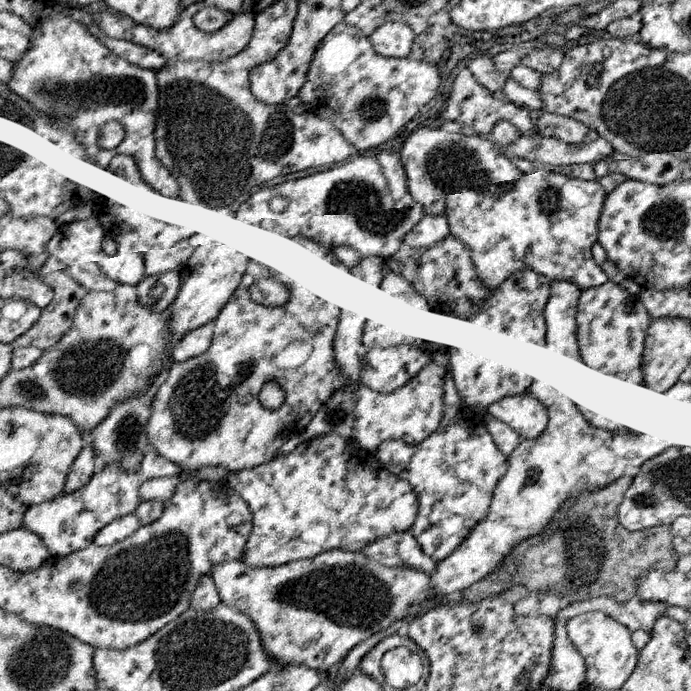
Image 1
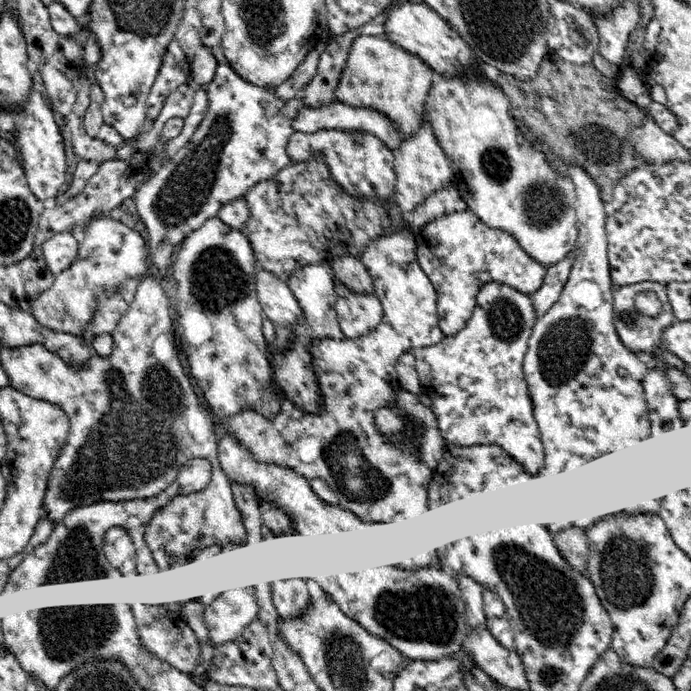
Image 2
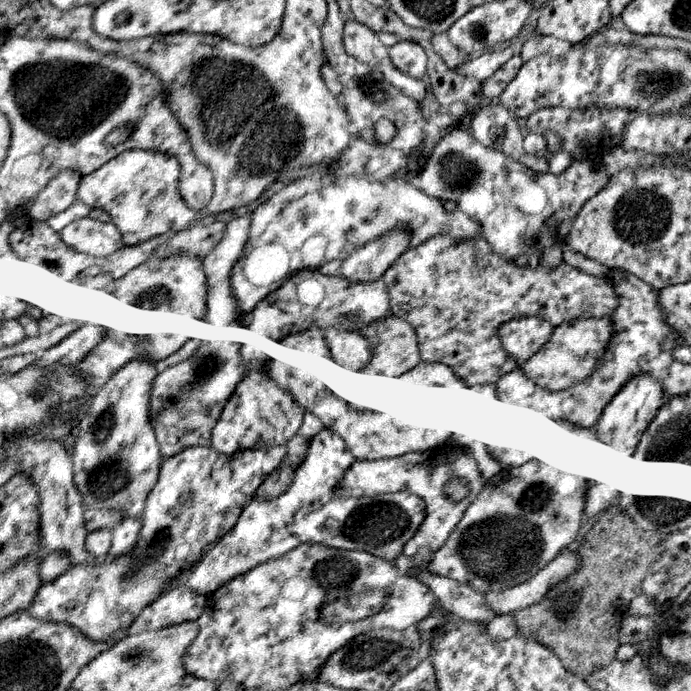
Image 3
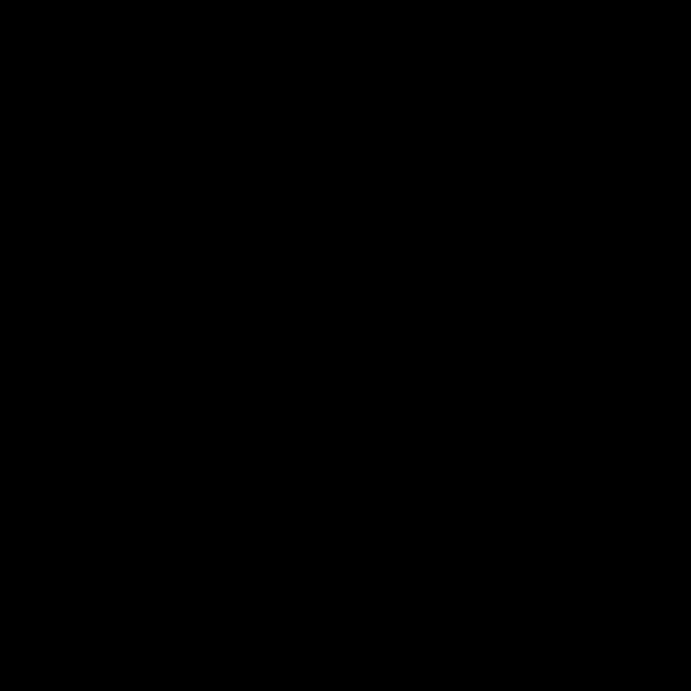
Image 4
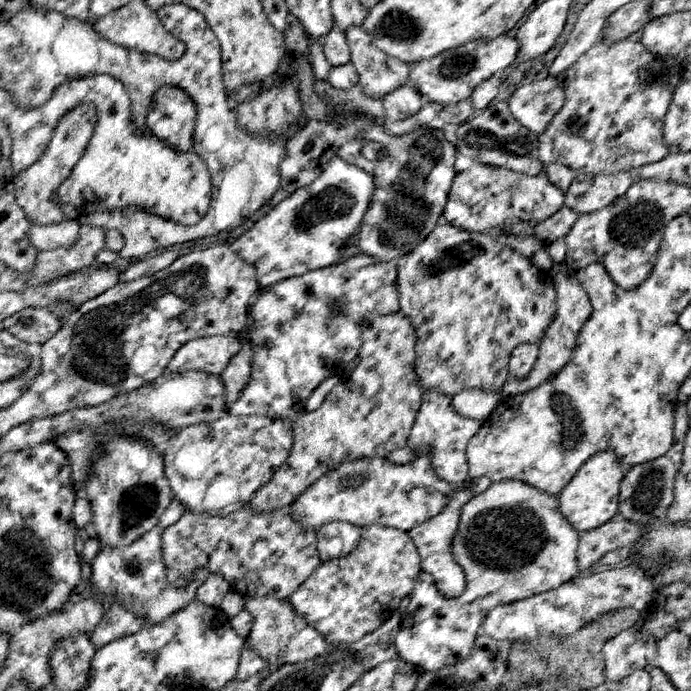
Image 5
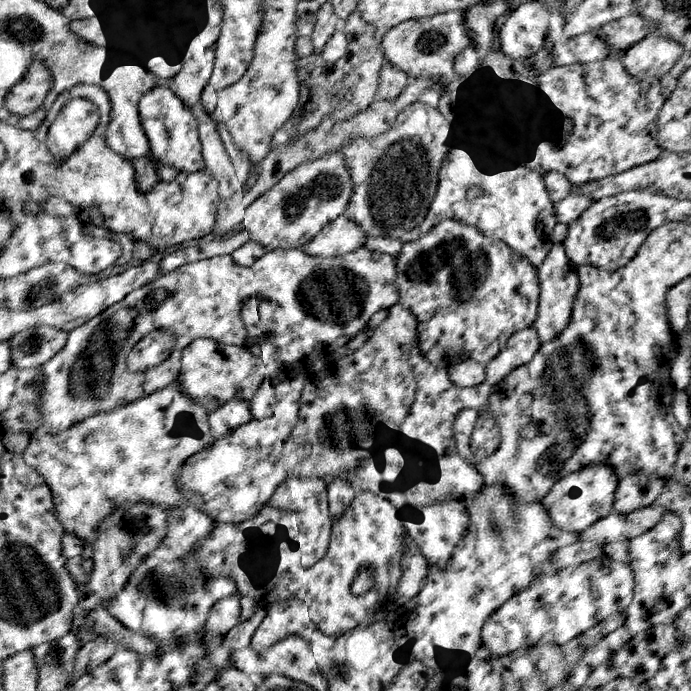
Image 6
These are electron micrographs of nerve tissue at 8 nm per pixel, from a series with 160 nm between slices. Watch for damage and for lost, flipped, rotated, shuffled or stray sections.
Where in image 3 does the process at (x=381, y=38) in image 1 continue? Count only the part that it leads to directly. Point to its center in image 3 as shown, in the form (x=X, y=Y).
(x=408, y=57)

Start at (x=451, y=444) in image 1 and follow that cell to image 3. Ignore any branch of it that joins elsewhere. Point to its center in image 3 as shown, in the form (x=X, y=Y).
(x=423, y=475)

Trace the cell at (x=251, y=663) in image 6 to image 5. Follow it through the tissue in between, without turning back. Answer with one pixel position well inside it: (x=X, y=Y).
(x=279, y=636)

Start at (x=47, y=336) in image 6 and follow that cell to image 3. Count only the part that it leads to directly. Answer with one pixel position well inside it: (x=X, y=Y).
(x=5, y=333)

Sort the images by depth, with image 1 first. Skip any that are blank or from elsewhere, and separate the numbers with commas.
1, 2, 3, 5, 6

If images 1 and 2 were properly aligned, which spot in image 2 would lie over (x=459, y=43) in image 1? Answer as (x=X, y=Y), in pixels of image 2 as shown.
(x=67, y=185)

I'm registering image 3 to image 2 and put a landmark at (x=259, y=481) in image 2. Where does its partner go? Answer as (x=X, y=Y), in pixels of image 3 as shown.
(x=185, y=261)

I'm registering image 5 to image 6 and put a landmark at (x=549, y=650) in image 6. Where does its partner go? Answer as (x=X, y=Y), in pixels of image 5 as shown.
(x=565, y=653)

